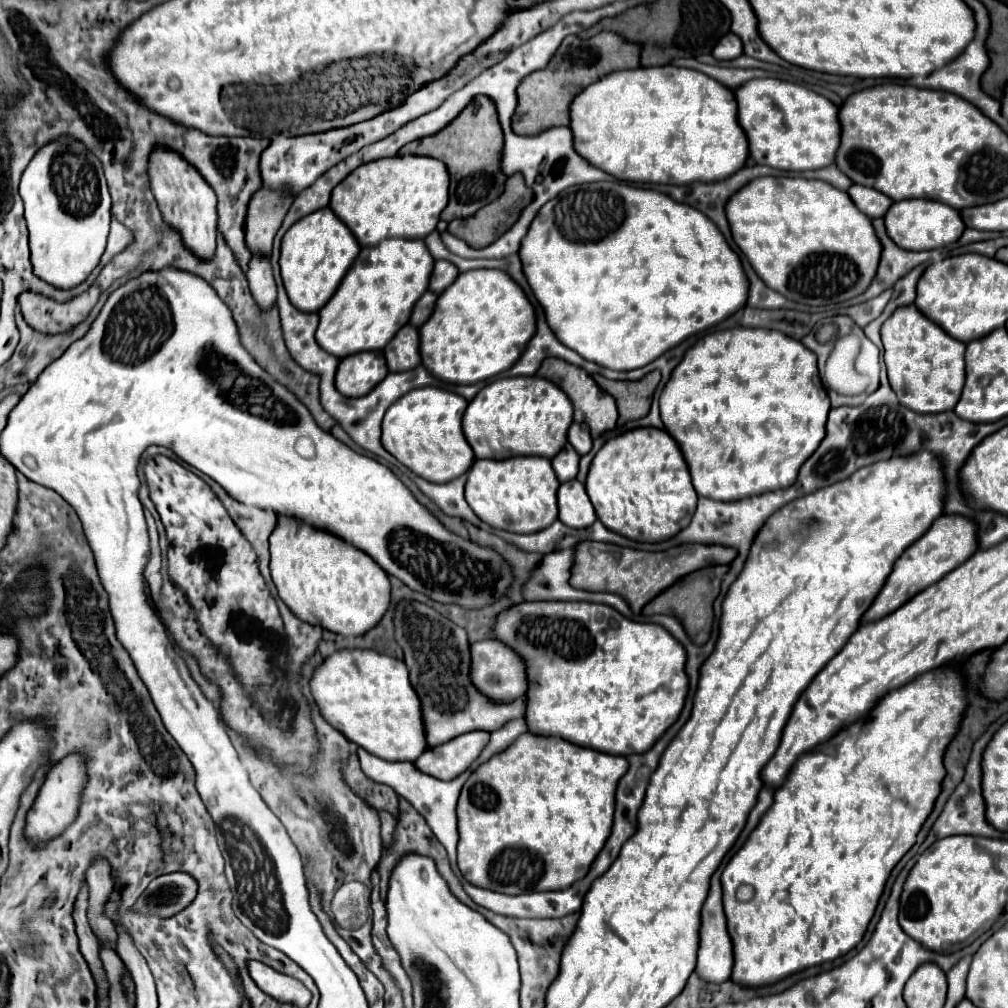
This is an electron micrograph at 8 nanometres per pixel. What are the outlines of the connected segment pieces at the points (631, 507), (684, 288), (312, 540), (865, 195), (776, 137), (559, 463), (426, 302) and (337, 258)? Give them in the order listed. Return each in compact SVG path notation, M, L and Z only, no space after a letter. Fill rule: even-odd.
M641 427L609 439L593 457L587 481L587 495L597 519L633 541L665 541L677 535L697 507L697 493L679 445L665 429Z
M609 181L567 187L555 199L547 201L539 209L539 213L531 221L527 235L523 237L519 257L523 263L523 273L527 277L527 283L533 289L535 299L543 307L547 323L555 331L555 337L565 347L571 347L575 353L583 355L583 359L595 361L597 365L603 365L603 367L609 367L615 371L631 371L631 369L645 367L647 363L655 361L659 355L669 351L671 347L679 345L683 339L713 327L715 323L727 319L729 315L733 315L747 303L749 283L743 273L741 261L739 261L737 253L725 243L725 239L719 233L719 229L715 227L715 223L711 223L711 219L707 219L701 211L697 211L685 203L677 203L671 197L657 193L653 189L639 189L639 187L631 187L631 185L623 185L623 183L609 183Z
M285 515L277 519L269 543L273 583L295 617L345 637L365 635L383 619L391 601L391 583L369 555L349 547L335 535Z
M851 185L847 195L855 203L855 207L859 207L859 211L863 211L867 217L883 217L893 203L887 195L863 185Z
M751 79L737 87L737 121L747 135L749 155L757 165L783 171L807 171L835 163L839 147L837 107L815 91L781 79Z
M567 443L563 447L563 451L559 451L559 455L555 455L551 459L551 465L553 465L553 471L557 475L557 479L563 483L563 481L569 481L569 479L575 479L577 475L577 467L579 467L579 455L577 451Z
M425 291L423 297L419 299L419 303L415 303L409 323L411 323L413 327L421 327L421 325L429 319L429 315L431 315L431 311L433 311L433 307L435 307L435 301L437 301L437 295L435 295L433 291Z
M329 207L313 211L311 215L293 223L293 227L283 235L281 241L281 277L289 301L307 313L317 313L337 291L343 275L349 271L351 263L359 255L361 247L351 235L343 221L333 215Z

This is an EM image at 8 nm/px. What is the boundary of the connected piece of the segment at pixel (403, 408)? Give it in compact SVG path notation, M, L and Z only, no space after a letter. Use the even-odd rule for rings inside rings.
M437 387L413 389L397 399L383 419L383 447L405 467L431 483L447 483L471 467L475 455L461 431L461 417L467 401L451 391Z

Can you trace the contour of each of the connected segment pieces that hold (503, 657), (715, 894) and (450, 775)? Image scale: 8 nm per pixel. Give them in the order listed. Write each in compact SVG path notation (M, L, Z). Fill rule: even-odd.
M485 639L471 645L471 677L473 677L473 683L479 685L481 691L497 703L507 703L527 693L525 661L521 659L521 655L517 655L511 647L507 647L499 639Z
M713 873L709 897L703 905L701 943L697 955L697 973L711 983L723 983L731 977L733 943L727 935L727 919L721 901L721 873Z
M471 731L467 735L459 735L453 741L439 745L435 749L427 749L417 761L417 769L433 775L435 779L451 781L461 775L469 765L479 757L483 747L489 743L489 733Z

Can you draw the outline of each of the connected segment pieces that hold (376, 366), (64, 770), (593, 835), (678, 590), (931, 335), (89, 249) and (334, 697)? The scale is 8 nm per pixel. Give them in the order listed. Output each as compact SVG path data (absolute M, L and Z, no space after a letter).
M381 351L355 353L339 361L339 367L335 373L335 389L341 391L341 395L345 397L363 397L387 373L389 371Z
M69 755L61 763L57 763L49 771L49 775L47 775L37 799L35 799L35 805L27 813L25 837L31 839L33 843L37 843L37 841L47 841L47 839L53 839L53 837L61 835L73 823L73 819L77 817L79 797L81 797L79 793L85 785L85 779L87 779L85 761L79 755Z
M535 733L519 735L513 745L493 755L487 763L473 771L461 789L457 805L461 835L457 863L463 877L477 887L507 895L571 887L571 883L587 875L591 863L611 835L615 787L625 773L625 757L579 747L563 741L561 737L545 737Z
M715 565L715 567L705 567L699 569L687 577L683 577L681 581L677 581L673 587L669 587L667 591L663 591L661 595L657 595L651 603L647 603L643 607L643 615L655 615L655 613L663 613L663 615L673 615L677 619L681 619L685 631L689 633L689 637L697 643L703 645L709 641L711 637L711 629L713 629L713 601L717 599L719 591L721 591L721 579L725 577L725 573L729 571L727 565Z
M915 305L895 309L881 325L881 341L889 383L905 407L915 413L953 411L965 383L965 343L951 339Z
M61 137L31 159L21 177L19 193L25 203L35 275L63 291L81 285L99 265L111 221L111 195L97 157L79 141Z
M349 649L329 655L311 679L311 693L321 715L371 755L385 761L415 761L425 749L421 703L409 683L403 661L367 649Z

